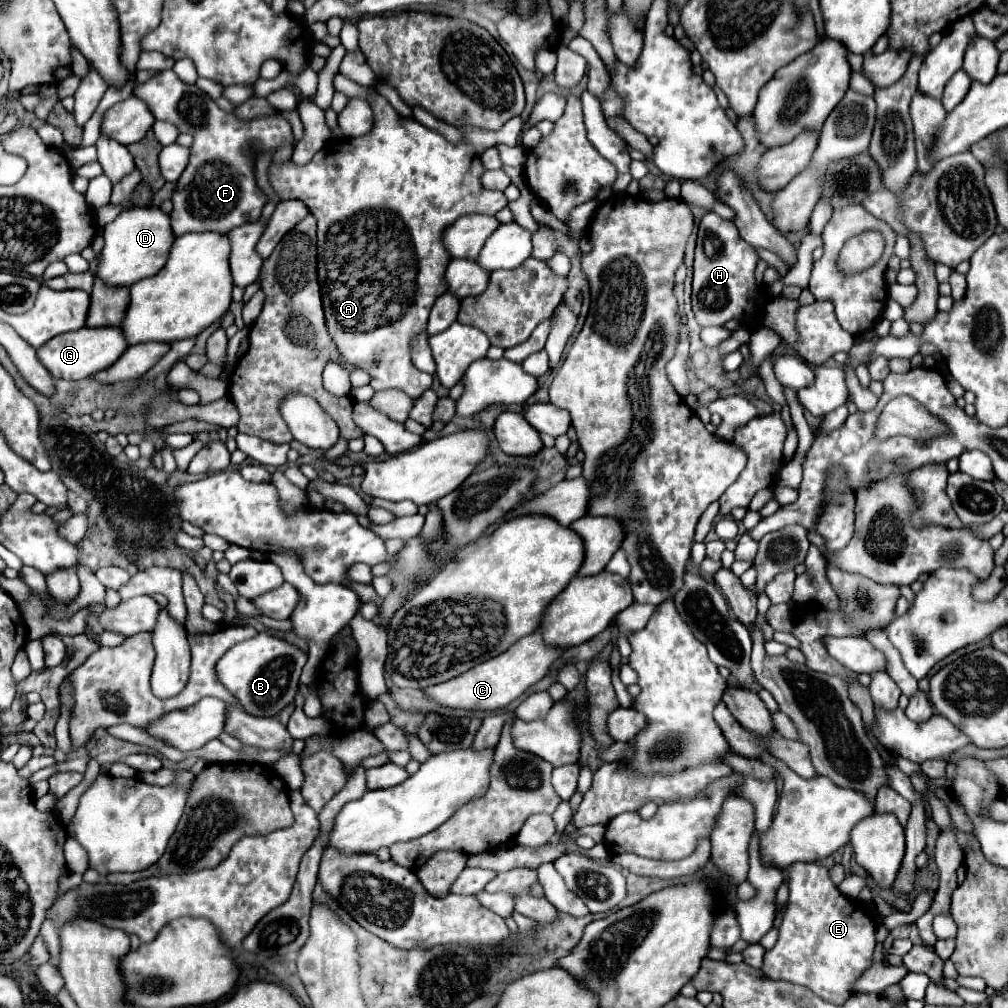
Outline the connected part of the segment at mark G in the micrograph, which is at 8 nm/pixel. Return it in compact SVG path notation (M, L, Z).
M82 327L72 333L62 333L54 339L50 339L46 345L36 349L38 359L42 365L58 379L86 379L92 377L108 367L112 367L114 361L122 357L122 353L128 349L126 337L122 335L122 327Z

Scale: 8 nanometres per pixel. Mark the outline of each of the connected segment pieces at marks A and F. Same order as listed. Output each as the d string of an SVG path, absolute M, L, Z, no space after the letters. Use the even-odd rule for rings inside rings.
M372 91L366 101L374 111L374 127L368 135L332 139L306 165L294 165L292 161L270 165L268 179L282 201L298 199L318 219L318 279L326 325L342 357L354 367L370 373L374 391L400 389L416 399L430 389L432 375L412 365L410 341L426 329L430 307L448 291L444 271L450 263L450 253L442 247L442 231L462 215L496 215L508 205L504 193L482 187L480 177L486 167L480 157L492 145L516 145L524 121L512 117L498 131L462 125L458 127L462 141L452 143L442 133L420 125L412 117L398 115L378 91Z
M172 69L156 73L146 83L138 83L134 87L134 95L148 103L156 119L170 121L182 133L194 135L194 143L190 147L190 163L182 177L176 181L176 189L172 195L172 231L176 235L184 235L188 231L228 233L234 227L258 221L262 215L262 207L268 203L268 197L256 185L252 173L256 159L246 159L240 149L248 141L258 141L262 145L262 151L278 149L282 143L290 143L290 123L278 115L240 121L232 113L222 111L196 85L182 83Z

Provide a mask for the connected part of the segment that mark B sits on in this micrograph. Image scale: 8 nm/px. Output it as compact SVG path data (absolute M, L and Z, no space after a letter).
M260 631L254 639L246 639L228 649L222 661L218 661L216 673L218 681L238 697L238 703L246 713L256 717L276 717L294 701L306 657L308 655L296 645Z

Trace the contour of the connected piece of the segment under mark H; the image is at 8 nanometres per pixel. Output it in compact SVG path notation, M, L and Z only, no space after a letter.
M706 213L698 227L698 243L696 243L696 259L694 259L694 283L692 283L692 311L696 321L702 327L714 325L714 321L730 321L740 319L746 321L746 327L756 327L762 321L762 311L768 297L760 291L762 299L748 301L748 297L756 295L754 269L756 269L756 249L740 239L738 229L732 221L718 217L716 213Z

